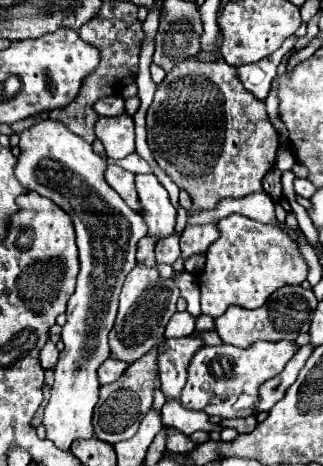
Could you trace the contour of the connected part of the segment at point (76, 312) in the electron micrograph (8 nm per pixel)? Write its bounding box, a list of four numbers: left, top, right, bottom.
[17,118,147,450]

